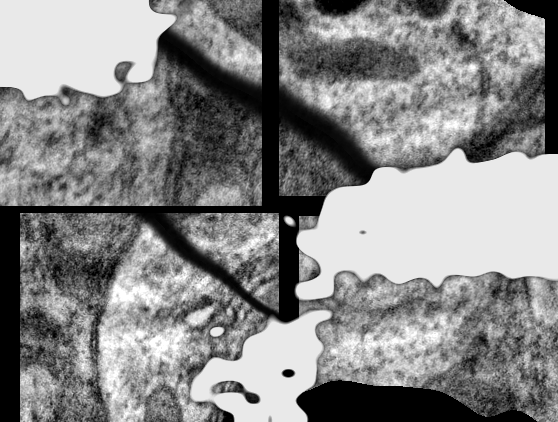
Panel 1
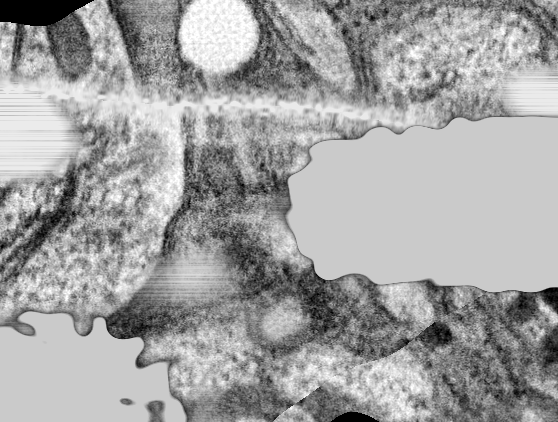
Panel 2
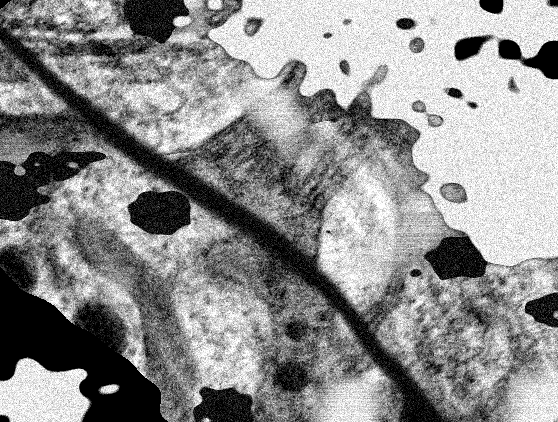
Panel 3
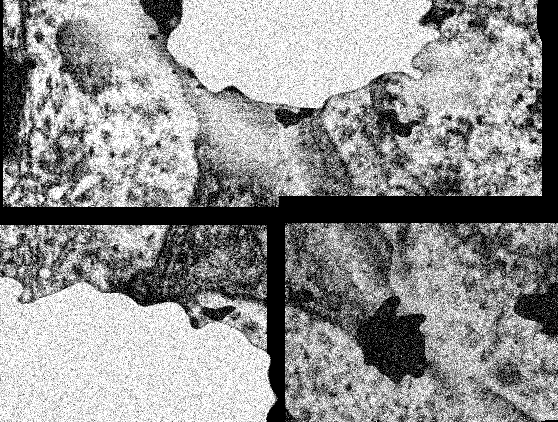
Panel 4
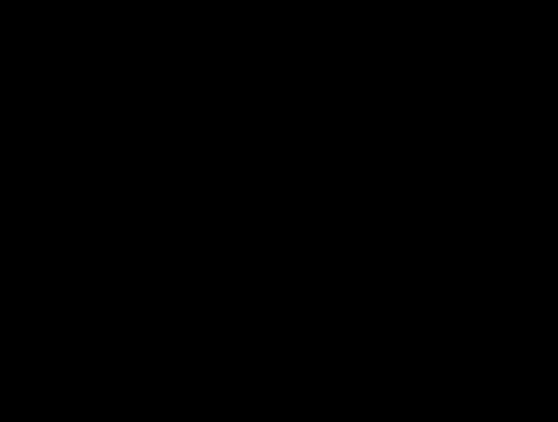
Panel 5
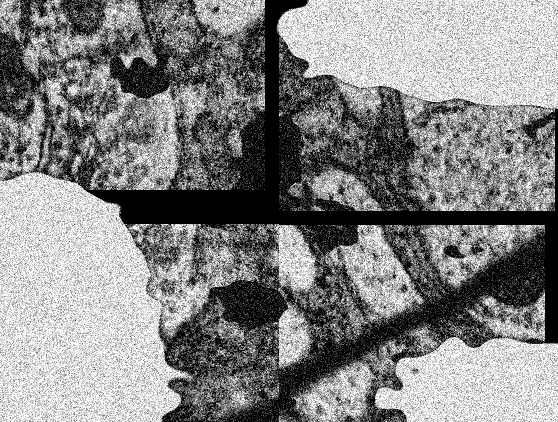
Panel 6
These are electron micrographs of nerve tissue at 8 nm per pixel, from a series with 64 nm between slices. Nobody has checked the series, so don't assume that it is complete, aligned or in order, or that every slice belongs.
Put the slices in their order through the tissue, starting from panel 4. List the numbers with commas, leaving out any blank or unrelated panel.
4, 1, 3, 2, 6

